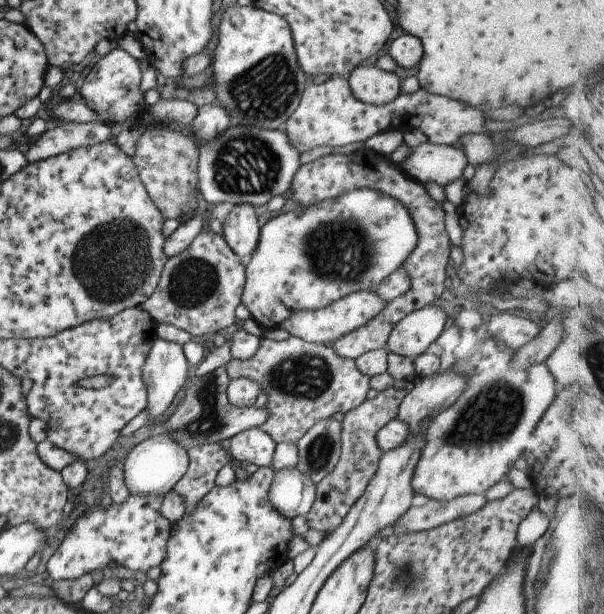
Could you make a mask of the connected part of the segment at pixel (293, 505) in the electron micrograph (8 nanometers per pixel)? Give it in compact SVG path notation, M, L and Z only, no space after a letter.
M297 467L275 470L269 490L269 503L284 518L306 516L317 495L317 485Z

